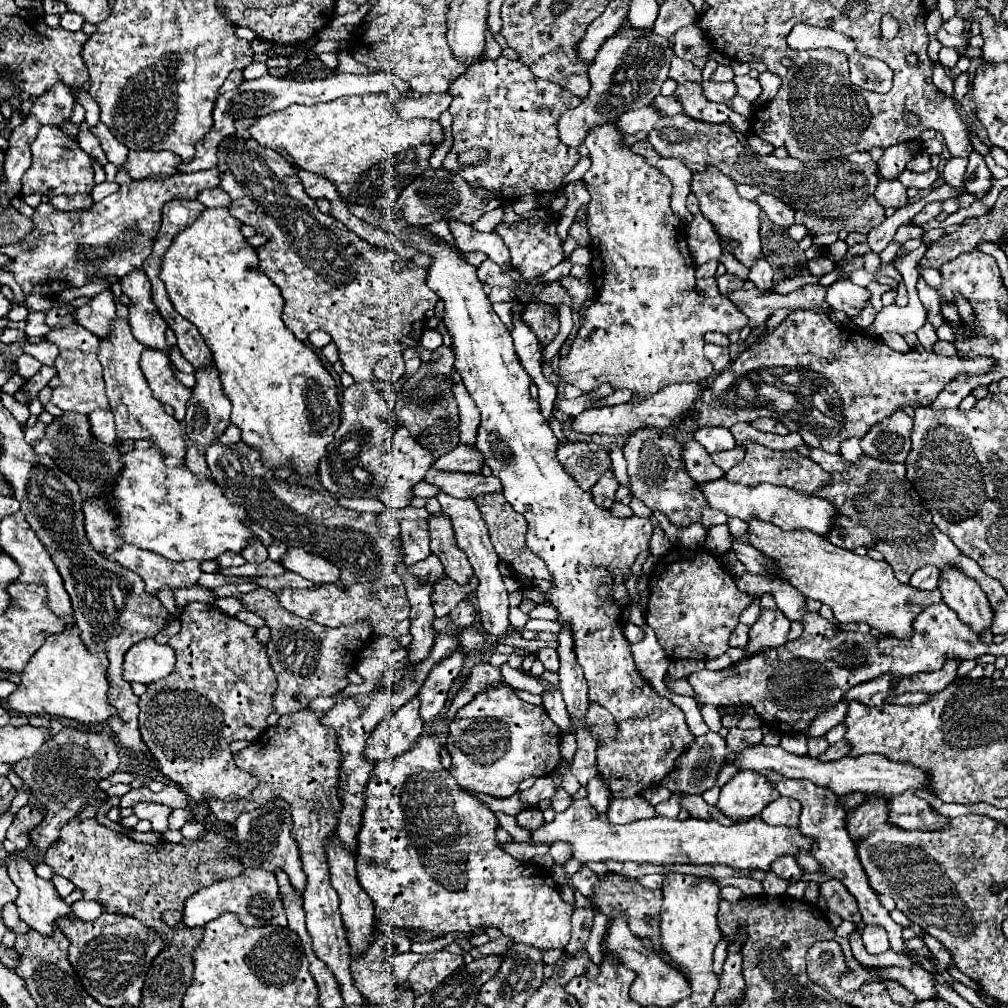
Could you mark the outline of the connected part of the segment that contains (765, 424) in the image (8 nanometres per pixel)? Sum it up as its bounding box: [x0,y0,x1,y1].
[753,419,789,435]

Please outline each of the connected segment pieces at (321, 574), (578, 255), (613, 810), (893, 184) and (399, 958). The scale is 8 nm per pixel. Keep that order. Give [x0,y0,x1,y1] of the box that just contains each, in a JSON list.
[[279,547,339,583],[569,247,593,265],[607,795,655,823],[875,179,909,209],[391,951,425,985]]

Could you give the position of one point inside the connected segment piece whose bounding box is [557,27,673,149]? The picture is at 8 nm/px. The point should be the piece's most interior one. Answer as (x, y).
(628, 72)

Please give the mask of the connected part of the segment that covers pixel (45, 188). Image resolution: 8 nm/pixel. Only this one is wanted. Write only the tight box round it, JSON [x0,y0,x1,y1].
[19,125,93,199]

